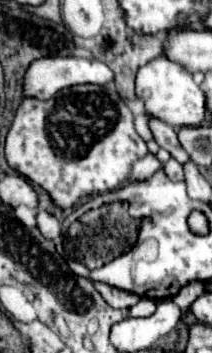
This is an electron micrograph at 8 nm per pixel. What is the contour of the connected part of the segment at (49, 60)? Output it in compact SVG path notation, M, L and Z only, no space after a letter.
M47 56L43 60L33 60L31 68L27 68L27 76L23 76L23 96L33 96L37 100L49 100L61 88L69 88L75 84L107 84L113 80L113 72L107 64L89 58L61 58L61 56Z

